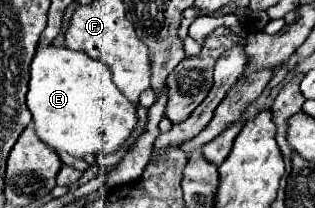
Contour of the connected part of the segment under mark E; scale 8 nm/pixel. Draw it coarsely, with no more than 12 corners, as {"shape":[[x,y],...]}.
{"shape":[[38,47],[26,105],[72,157],[116,153],[138,123],[104,61]]}

